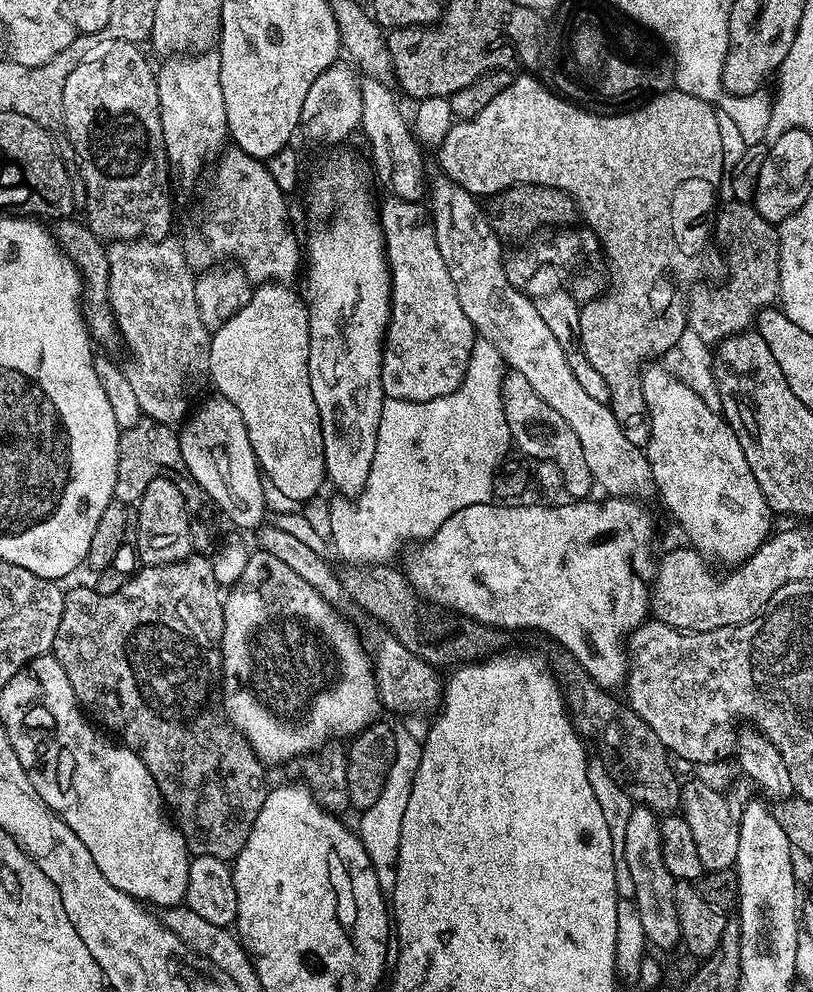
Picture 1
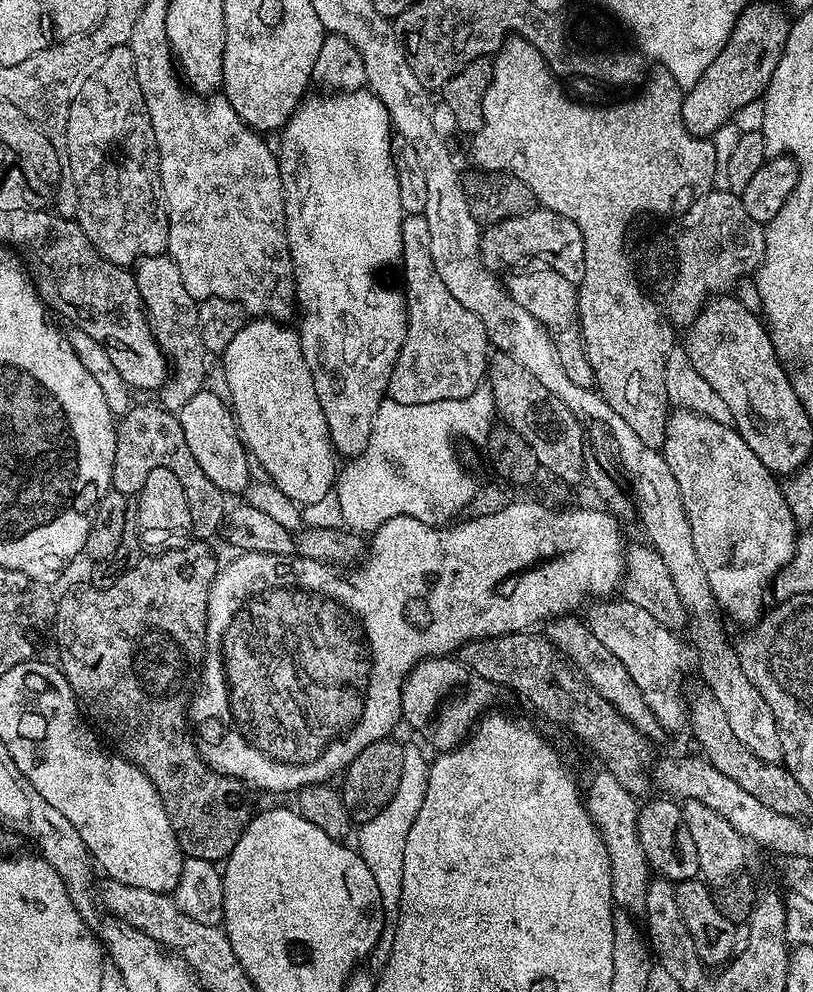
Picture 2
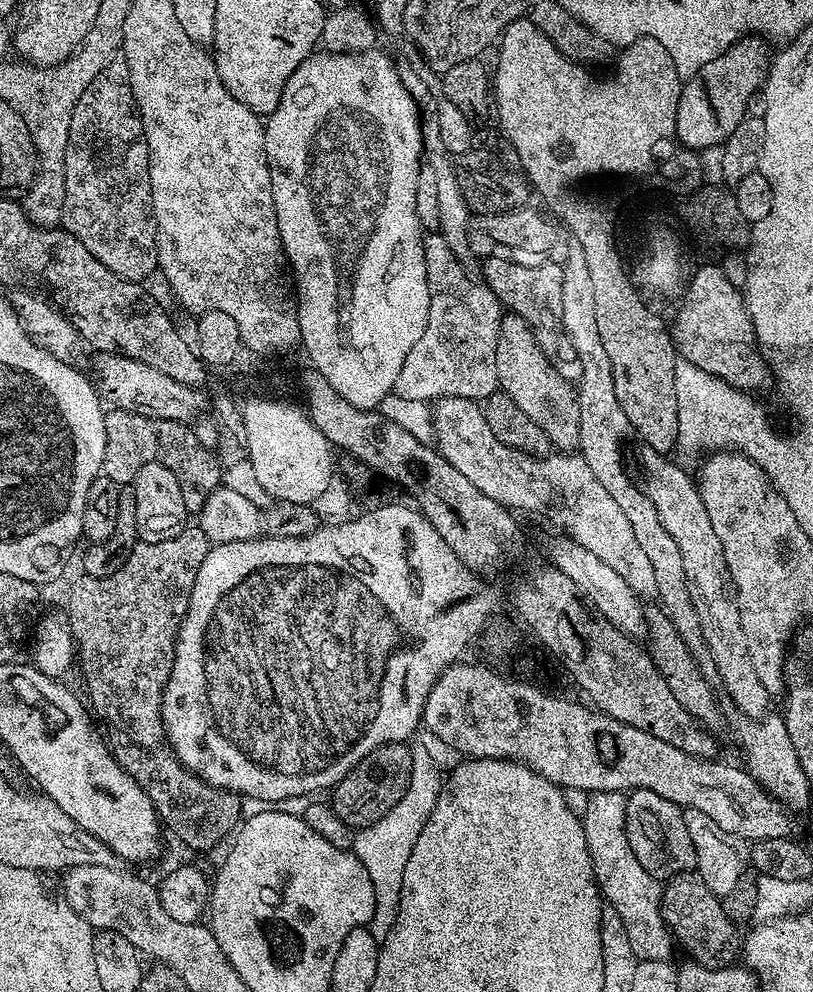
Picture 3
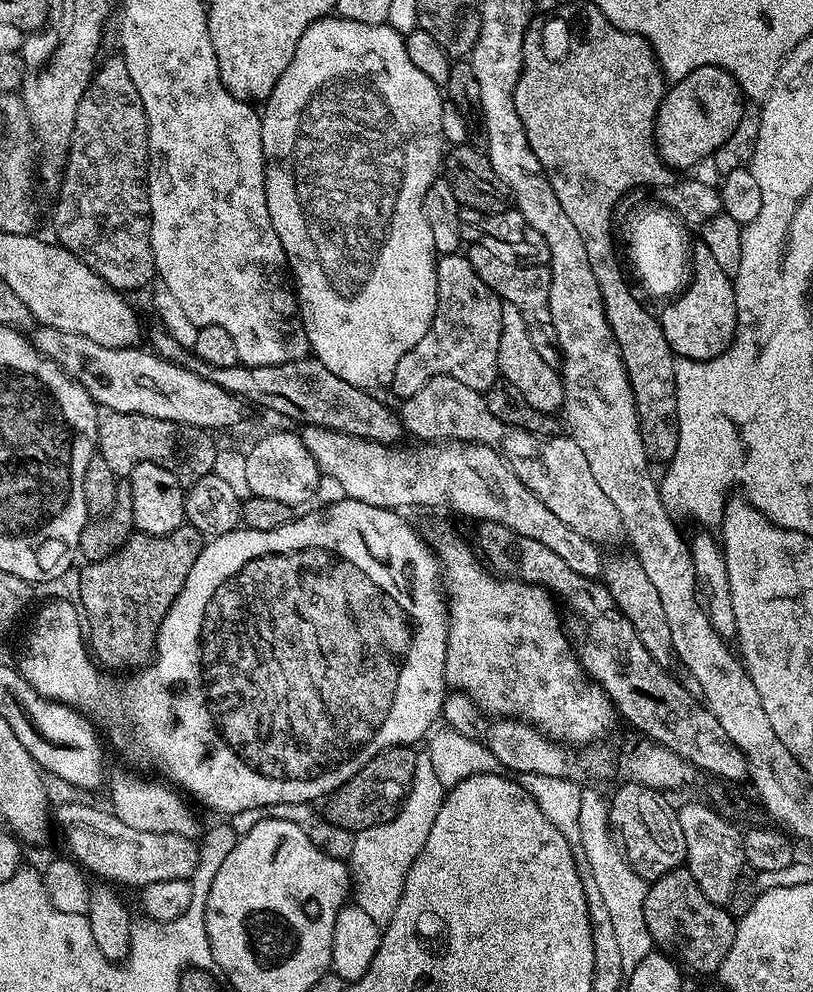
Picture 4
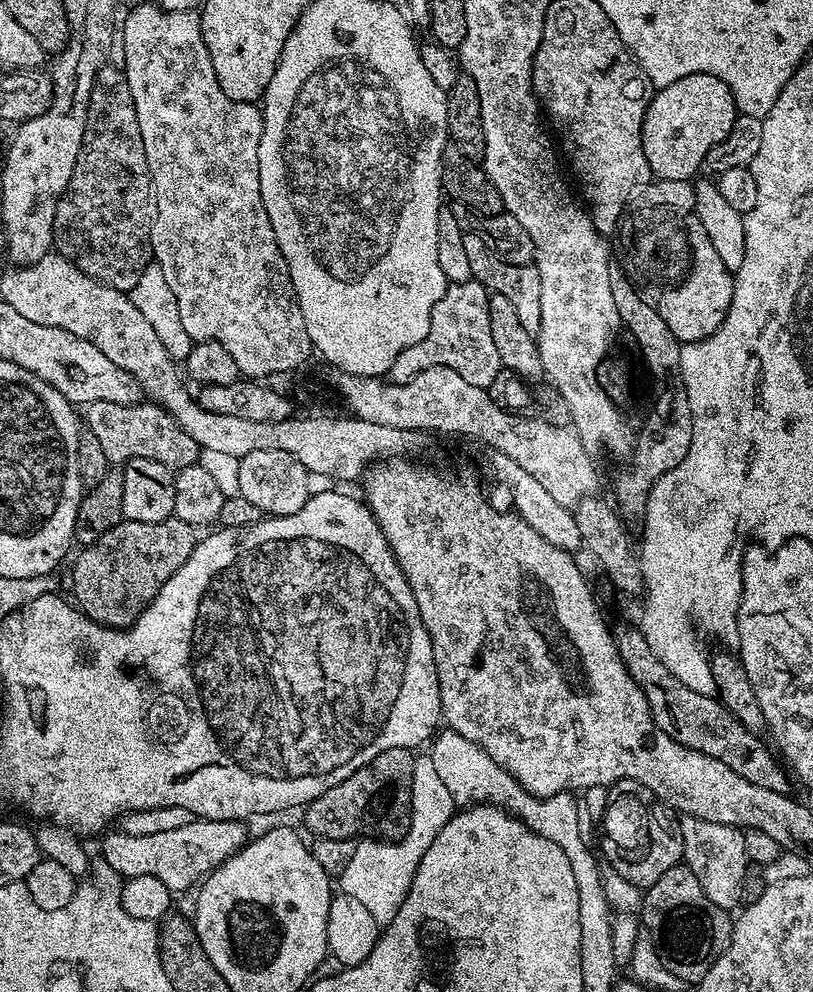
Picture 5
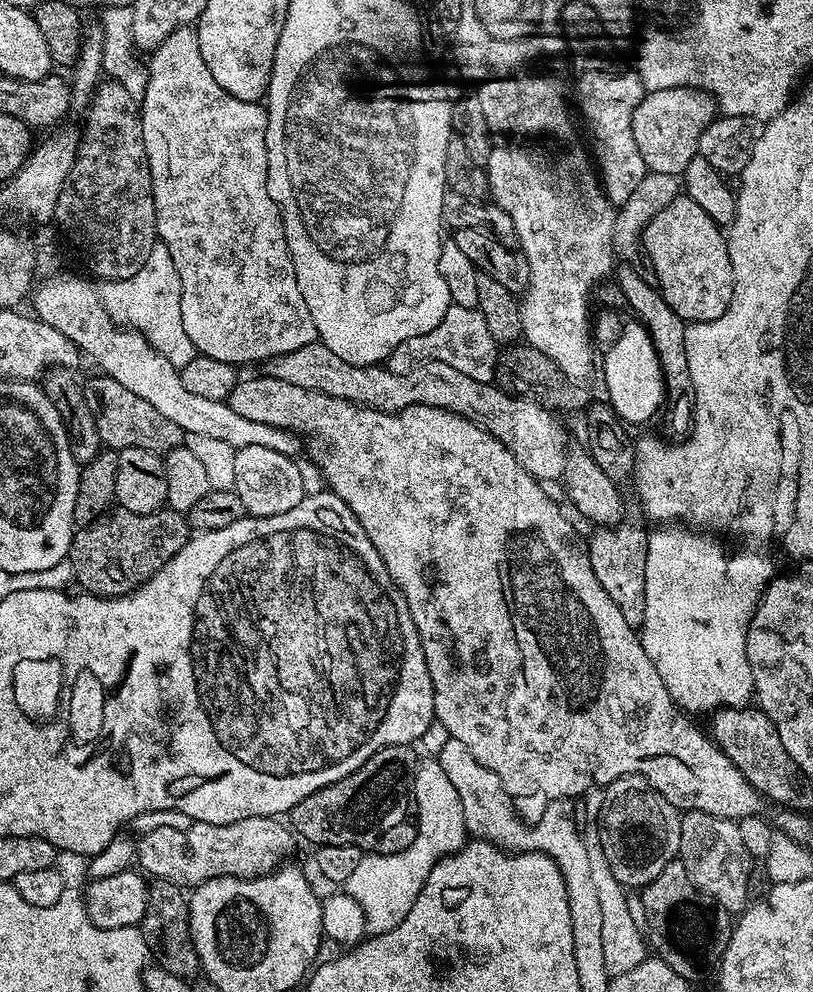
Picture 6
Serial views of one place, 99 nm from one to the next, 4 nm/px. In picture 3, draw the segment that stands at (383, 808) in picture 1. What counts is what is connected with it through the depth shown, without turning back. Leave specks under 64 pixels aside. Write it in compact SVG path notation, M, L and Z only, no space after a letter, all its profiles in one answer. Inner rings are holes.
M424 730L419 736L420 744L411 745L412 769L410 786L406 786L406 794L402 794L398 806L394 806L390 814L378 818L378 822L370 826L359 829L351 846L351 851L355 852L362 866L366 866L366 874L370 874L370 882L374 882L374 918L366 927L379 942L383 942L386 934L390 934L398 918L402 874L406 871L406 861L409 860L410 854L414 854L414 842L418 842L418 834L422 834L422 826L426 826L426 818L430 818L430 810L434 810L440 797L442 787L440 768L451 770L462 760L461 753L457 752L454 746L442 742L438 734Z

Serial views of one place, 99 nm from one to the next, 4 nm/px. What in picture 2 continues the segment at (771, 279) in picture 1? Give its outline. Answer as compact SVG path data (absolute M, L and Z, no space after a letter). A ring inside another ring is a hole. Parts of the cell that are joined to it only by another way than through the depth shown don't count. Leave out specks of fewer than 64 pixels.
M719 190L697 204L693 228L680 238L683 264L680 265L679 283L669 297L669 312L685 330L694 318L698 318L710 298L735 289L739 280L751 277L759 269L766 250L764 230L765 225L746 214L735 192Z

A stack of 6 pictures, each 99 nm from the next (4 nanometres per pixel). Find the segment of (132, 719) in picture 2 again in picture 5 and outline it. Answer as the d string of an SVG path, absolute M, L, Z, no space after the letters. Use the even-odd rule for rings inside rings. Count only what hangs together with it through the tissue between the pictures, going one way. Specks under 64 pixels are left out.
M178 519L163 520L162 522L134 522L133 520L121 520L118 526L114 526L102 534L102 538L98 538L98 542L81 547L80 557L72 564L72 588L76 591L74 597L75 603L81 612L85 612L94 622L106 625L107 628L128 628L136 619L140 617L140 613L148 607L148 603L158 594L158 590L162 590L162 586L174 575L179 568L186 562L186 558L190 558L190 554L196 549L198 543L197 529L191 524L182 522Z

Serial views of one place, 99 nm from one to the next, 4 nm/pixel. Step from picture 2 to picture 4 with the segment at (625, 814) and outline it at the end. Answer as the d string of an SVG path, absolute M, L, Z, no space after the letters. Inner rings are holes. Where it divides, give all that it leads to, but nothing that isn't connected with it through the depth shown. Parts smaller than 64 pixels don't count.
M584 786L580 790L582 803L578 817L578 835L582 838L582 859L590 862L590 874L594 874L594 882L598 886L598 891L602 893L606 911L610 913L610 923L622 958L622 970L629 974L642 958L654 951L644 909L649 881L643 880L624 857L624 850L613 833L612 823L608 821L609 797L603 796L596 788L599 787Z

